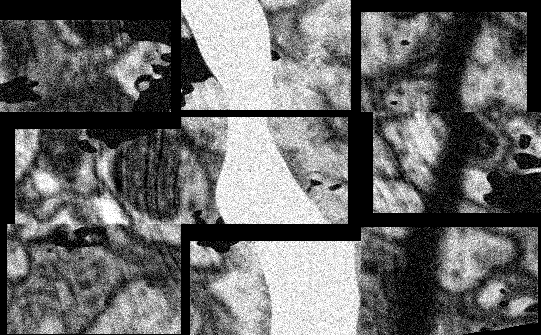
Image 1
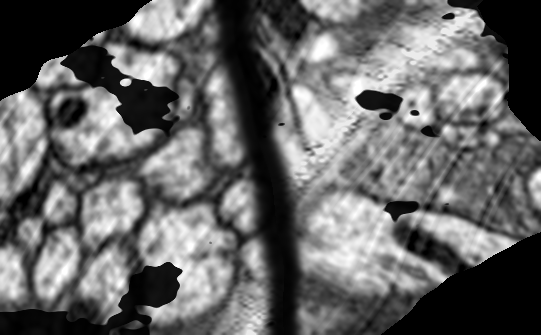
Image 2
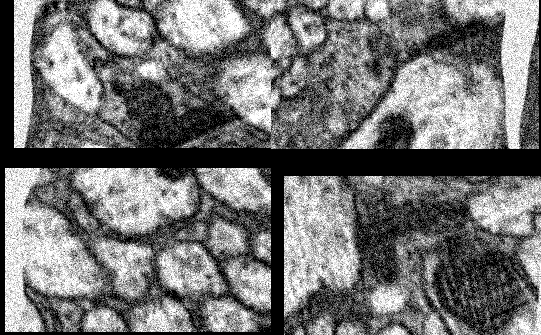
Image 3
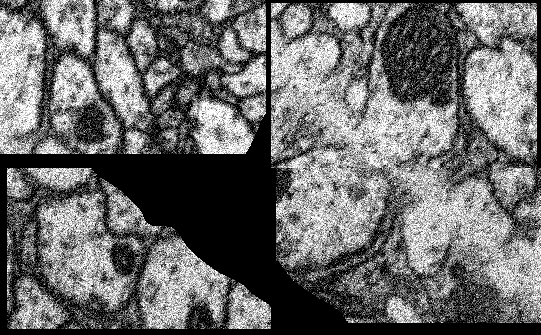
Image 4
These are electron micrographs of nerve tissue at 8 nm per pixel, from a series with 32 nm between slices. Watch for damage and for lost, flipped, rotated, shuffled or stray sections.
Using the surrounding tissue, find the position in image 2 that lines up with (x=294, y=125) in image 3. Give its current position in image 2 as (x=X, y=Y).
(x=484, y=173)

